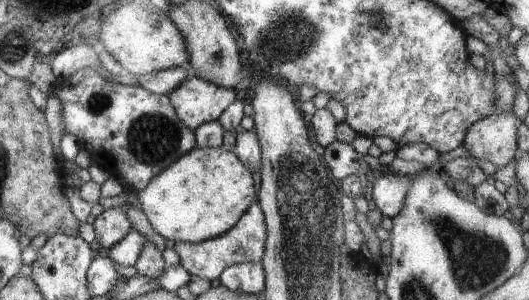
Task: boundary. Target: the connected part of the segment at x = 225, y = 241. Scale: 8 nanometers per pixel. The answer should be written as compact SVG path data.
M254 202L243 218L226 234L220 234L219 237L196 244L178 242L173 249L176 250L178 257L180 257L180 265L184 269L188 269L191 275L200 276L212 282L219 279L222 271L230 265L245 263L246 261L261 262L266 235L268 235L268 231L266 231L264 213L262 213L260 205Z

